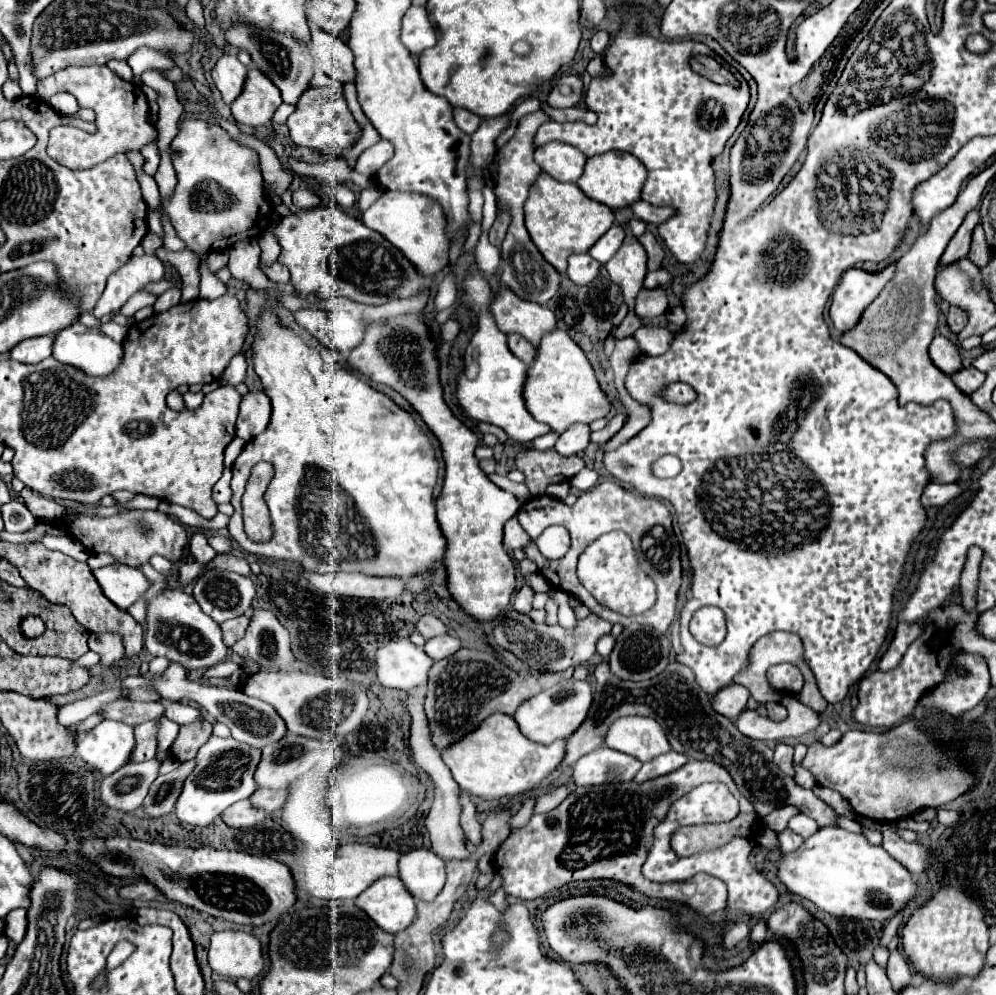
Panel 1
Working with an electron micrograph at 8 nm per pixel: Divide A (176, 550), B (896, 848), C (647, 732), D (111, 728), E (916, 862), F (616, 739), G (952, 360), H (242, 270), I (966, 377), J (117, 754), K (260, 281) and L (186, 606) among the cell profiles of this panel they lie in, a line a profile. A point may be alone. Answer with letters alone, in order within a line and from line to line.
A
B E
C F
D J
G
H K
I
L

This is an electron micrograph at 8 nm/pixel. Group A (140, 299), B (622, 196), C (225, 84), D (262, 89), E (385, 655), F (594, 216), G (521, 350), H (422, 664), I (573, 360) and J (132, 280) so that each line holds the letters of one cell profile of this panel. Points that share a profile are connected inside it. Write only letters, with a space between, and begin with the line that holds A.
A
B
C
D
E H
F
G
I
J

